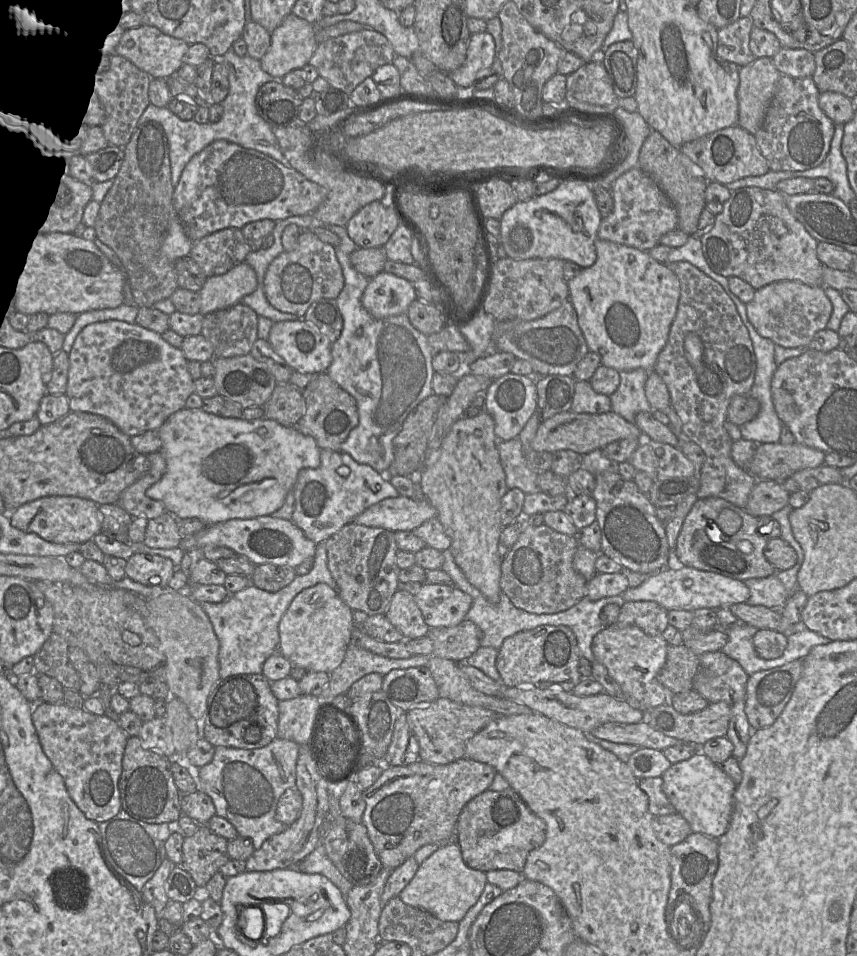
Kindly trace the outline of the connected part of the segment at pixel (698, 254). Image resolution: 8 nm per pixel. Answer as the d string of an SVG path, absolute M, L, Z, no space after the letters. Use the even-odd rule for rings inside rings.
M700 234L699 236L690 236L689 240L683 246L671 250L668 255L667 262L674 263L678 261L689 262L692 265L696 266L707 276L718 282L730 298L731 296L735 296L729 288L728 279L714 272L708 265L702 251Z

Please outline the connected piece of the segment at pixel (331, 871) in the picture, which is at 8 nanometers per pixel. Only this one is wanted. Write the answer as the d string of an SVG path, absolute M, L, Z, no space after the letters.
M320 842L316 848L307 855L302 861L300 861L292 869L298 869L301 872L308 874L322 874L326 876L333 884L335 884L344 897L348 894L353 887L330 860L326 853L324 842Z

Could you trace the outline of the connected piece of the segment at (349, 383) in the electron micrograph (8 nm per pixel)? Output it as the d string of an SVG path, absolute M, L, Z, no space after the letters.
M312 214L275 221L273 245L268 249L251 251L246 256L244 263L256 272L258 286L241 300L242 304L253 309L258 316L267 317L273 322L303 319L277 310L268 302L264 293L267 268L284 251L282 233L290 224L297 225L302 231L307 231L309 227L323 227L339 237L339 244L334 248L344 276L344 286L336 303L343 318L343 329L340 337L331 344L332 362L326 373L355 398L358 409L358 424L339 450L349 454L356 462L369 465L387 476L387 469L394 459L394 438L410 412L433 393L432 357L435 353L429 346L427 336L413 327L406 314L375 319L368 313L362 306L361 297L370 279L355 270L350 262L350 254L358 248L357 245L349 237L345 226L325 224Z

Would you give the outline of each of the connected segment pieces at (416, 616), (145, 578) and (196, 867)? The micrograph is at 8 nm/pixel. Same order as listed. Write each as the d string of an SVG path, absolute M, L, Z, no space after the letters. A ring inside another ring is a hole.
M402 589L394 593L384 615L403 634L405 640L426 636L430 629L423 619L414 596Z
M134 553L126 560L125 574L146 586L168 587L176 570L171 559L147 553Z
M200 825L197 831L184 838L182 865L198 887L204 887L212 876L229 861L228 840Z

